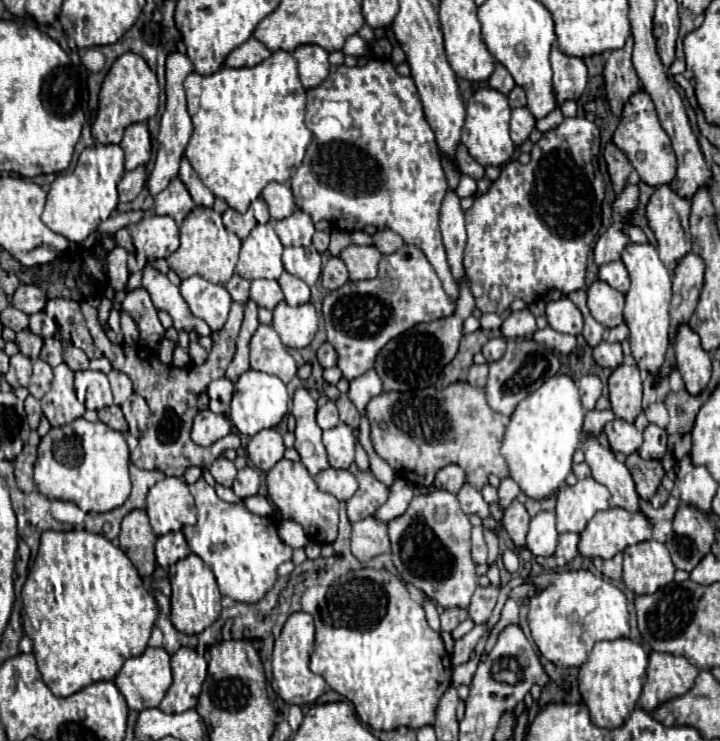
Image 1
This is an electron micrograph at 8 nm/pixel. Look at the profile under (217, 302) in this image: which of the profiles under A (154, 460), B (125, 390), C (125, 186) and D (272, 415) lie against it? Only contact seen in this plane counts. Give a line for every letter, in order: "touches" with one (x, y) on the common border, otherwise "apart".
A: touches (226, 319)
B: apart
C: apart
D: apart

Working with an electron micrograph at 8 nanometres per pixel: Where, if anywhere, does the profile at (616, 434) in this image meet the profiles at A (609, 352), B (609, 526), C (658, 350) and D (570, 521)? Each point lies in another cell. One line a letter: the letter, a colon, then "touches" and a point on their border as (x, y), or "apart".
A: apart
B: apart
C: apart
D: apart

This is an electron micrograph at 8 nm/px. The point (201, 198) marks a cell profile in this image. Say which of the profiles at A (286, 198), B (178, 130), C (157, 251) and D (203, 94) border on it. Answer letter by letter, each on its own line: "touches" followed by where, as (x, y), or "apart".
A: apart
B: touches (179, 166)
C: apart
D: touches (199, 176)

